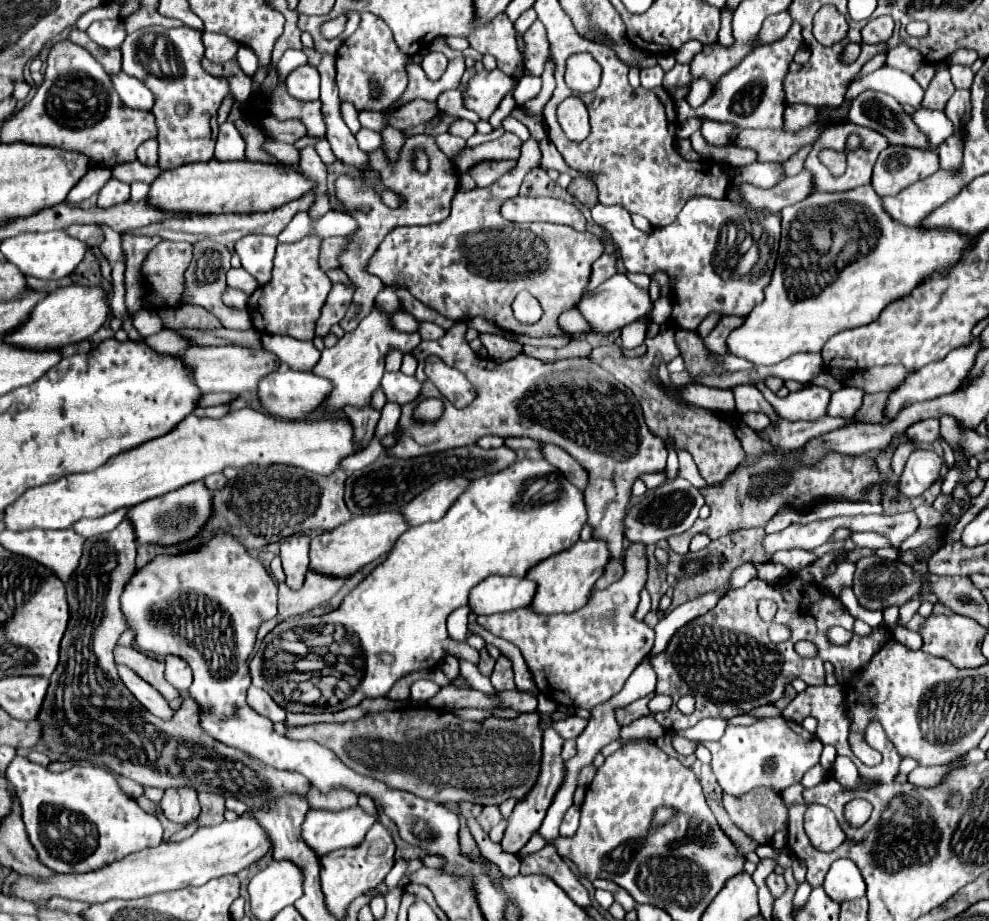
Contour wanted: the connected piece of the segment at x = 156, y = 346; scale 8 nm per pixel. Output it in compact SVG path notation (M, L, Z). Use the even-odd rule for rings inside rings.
M164 328L160 332L145 338L145 343L159 353L176 354L190 347L190 343L174 330Z

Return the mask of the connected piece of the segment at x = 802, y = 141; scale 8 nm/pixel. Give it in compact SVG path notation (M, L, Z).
M813 124L813 128L805 128L805 132L785 132L783 128L777 130L777 132L773 132L773 130L741 130L739 136L737 136L737 144L735 146L759 150L757 162L785 162L799 148L815 142L821 136L821 132L823 132L823 128L817 128L817 124Z

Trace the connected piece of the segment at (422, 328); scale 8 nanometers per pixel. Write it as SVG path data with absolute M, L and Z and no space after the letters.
M419 322L419 334L423 340L439 340L445 334L445 330L433 322Z

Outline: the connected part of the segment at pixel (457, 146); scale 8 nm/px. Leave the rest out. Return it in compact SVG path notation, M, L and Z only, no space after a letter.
M437 134L435 136L435 142L437 142L439 150L445 152L447 156L459 152L465 146L465 140L463 138L457 138L457 136L451 136L451 134Z

